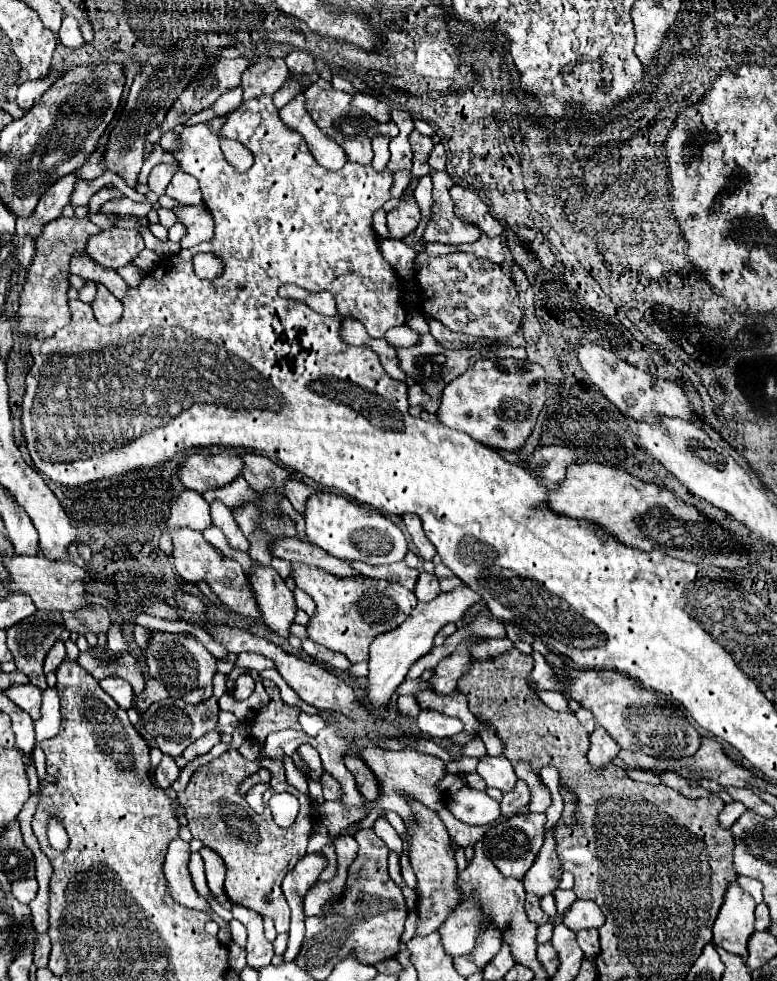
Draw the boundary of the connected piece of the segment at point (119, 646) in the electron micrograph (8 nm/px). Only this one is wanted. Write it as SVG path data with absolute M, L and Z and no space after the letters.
M111 623L111 627L109 627L107 647L109 647L111 651L117 651L117 653L127 653L127 643L123 641L121 629L119 629L119 625L115 625L115 623Z

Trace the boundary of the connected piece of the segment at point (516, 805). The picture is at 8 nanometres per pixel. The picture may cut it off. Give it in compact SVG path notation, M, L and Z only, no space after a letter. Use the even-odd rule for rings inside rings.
M517 779L513 791L503 793L503 799L501 799L501 811L503 811L503 815L511 815L511 813L515 813L517 809L525 807L529 801L531 801L531 793L529 793L527 783L521 781L521 779Z

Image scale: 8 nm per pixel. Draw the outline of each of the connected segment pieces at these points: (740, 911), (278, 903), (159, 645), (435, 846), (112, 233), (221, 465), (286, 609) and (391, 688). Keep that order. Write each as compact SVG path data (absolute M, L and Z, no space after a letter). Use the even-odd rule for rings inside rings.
M735 883L725 893L725 903L713 925L713 943L733 955L747 959L747 941L755 923L755 901Z
M231 749L223 753L223 757L195 771L187 789L183 793L177 793L177 799L187 811L185 817L189 821L187 825L193 833L193 839L199 839L205 847L219 853L221 859L225 861L227 897L237 905L257 911L261 917L271 917L275 921L277 933L287 933L289 905L281 891L281 881L295 867L295 863L307 853L307 843L309 843L309 837L313 835L313 813L311 813L313 801L309 795L299 793L295 787L287 783L283 761L267 759L261 763L247 763L237 749ZM257 769L271 771L273 793L289 791L299 799L301 811L297 821L291 827L281 829L279 825L275 825L269 811L263 815L257 815L247 805L247 801L237 793L237 785L241 783L241 779L253 775Z
M153 633L145 657L149 677L155 677L165 683L171 697L185 699L185 703L195 705L213 695L213 675L217 673L217 659L197 639L171 633Z
M409 799L409 807L413 811L415 823L405 823L407 835L409 835L409 861L417 877L417 931L415 935L429 935L437 931L437 927L447 919L451 907L461 899L461 891L457 885L457 863L455 855L451 851L449 833L439 815L431 809L427 809L423 803L417 803L415 799Z
M115 227L91 237L87 253L101 267L119 269L131 263L144 248L144 240L137 231Z
M217 453L217 455L187 455L179 465L179 479L187 489L205 493L209 489L223 487L241 475L243 461L237 455Z
M255 563L255 573L249 577L257 595L257 603L263 613L263 623L271 627L279 637L289 637L289 627L295 623L297 605L293 593L285 587L285 581L271 567Z
M461 585L449 593L441 593L437 599L433 601L419 601L419 605L415 607L415 611L409 615L409 619L405 619L397 629L379 635L373 643L371 643L371 657L369 657L369 677L367 677L367 697L369 703L377 709L385 709L389 703L389 697L395 693L395 689L405 681L405 675L409 671L409 667L421 659L423 655L427 655L433 647L433 637L447 625L447 623L457 623L463 619L463 615L475 605L479 603L481 597L471 591L469 587Z

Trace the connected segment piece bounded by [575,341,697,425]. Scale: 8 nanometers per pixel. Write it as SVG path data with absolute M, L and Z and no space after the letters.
M577 341L575 345L577 351L577 359L579 365L583 367L583 371L589 375L591 383L625 415L637 419L637 421L647 421L651 425L657 425L657 415L667 415L667 417L681 417L687 419L691 423L695 423L695 413L691 409L691 403L683 391L683 387L679 387L675 381L663 381L663 379L655 379L651 377L647 371L641 371L629 363L625 363L623 359L619 359L613 351L607 351L599 345L591 343L591 349L587 349L587 341Z

